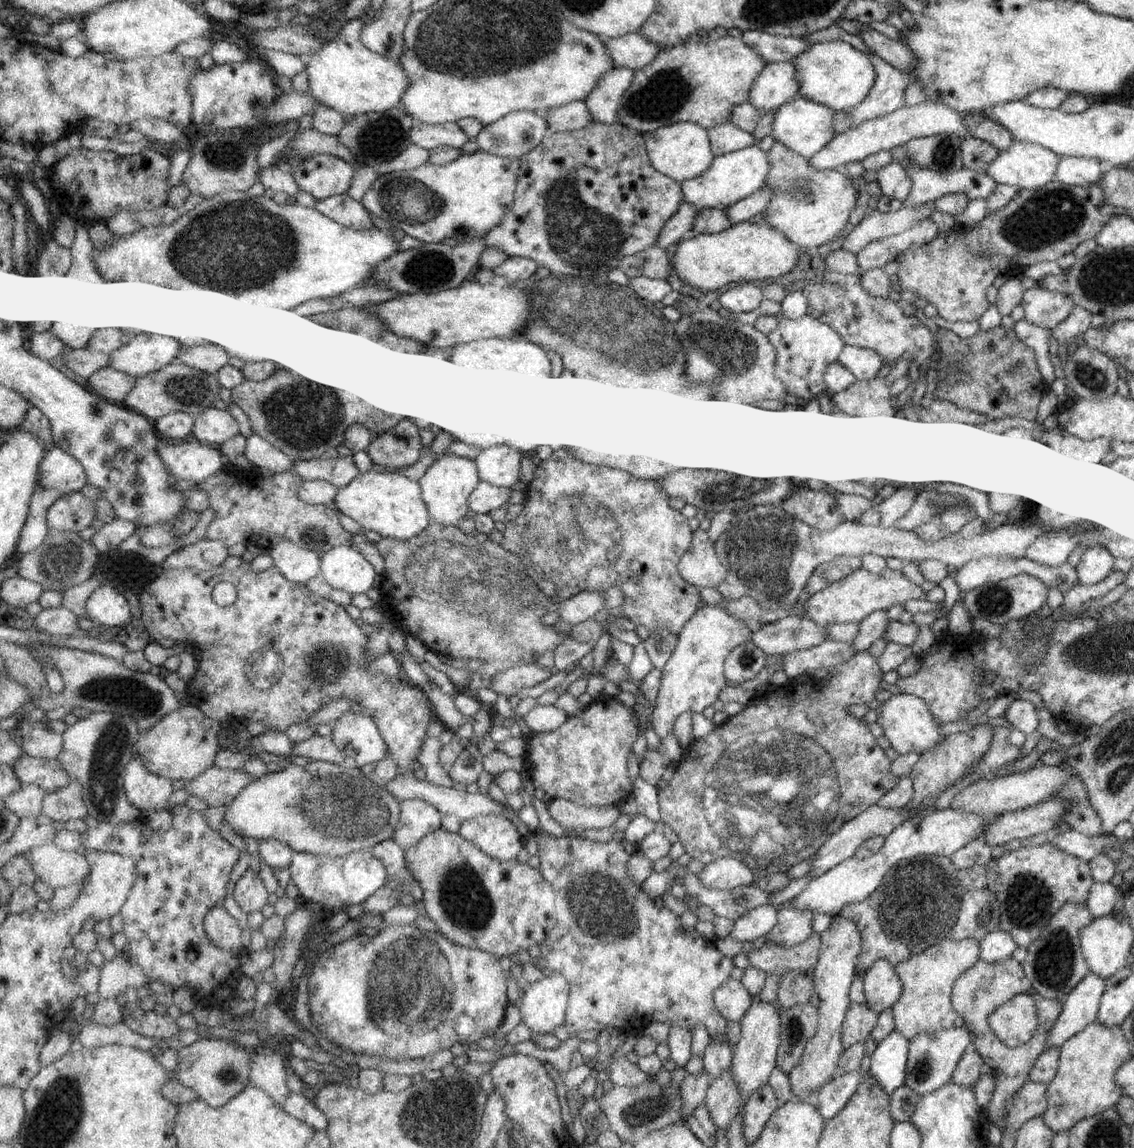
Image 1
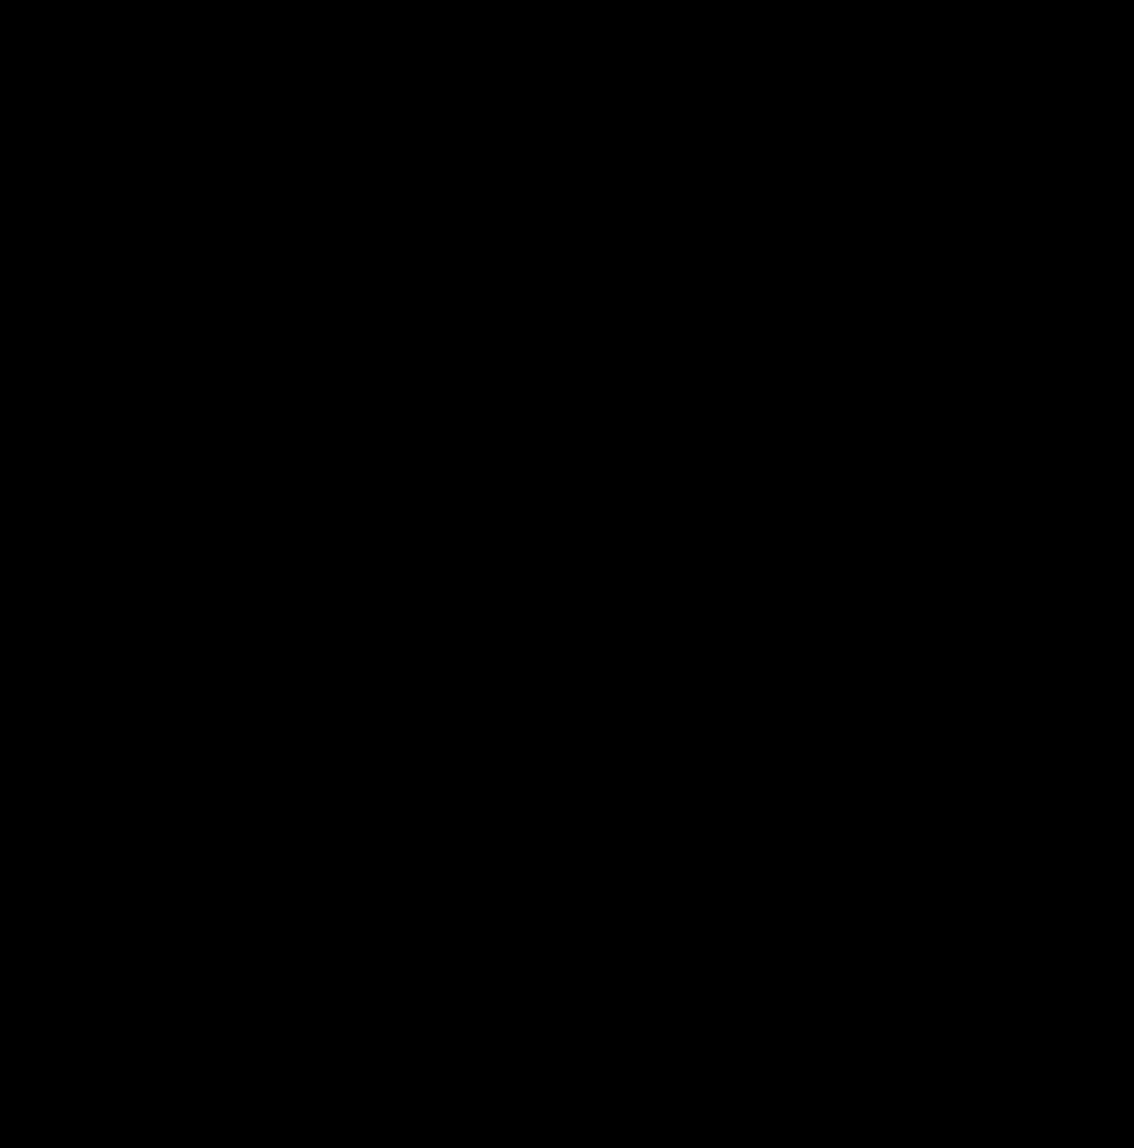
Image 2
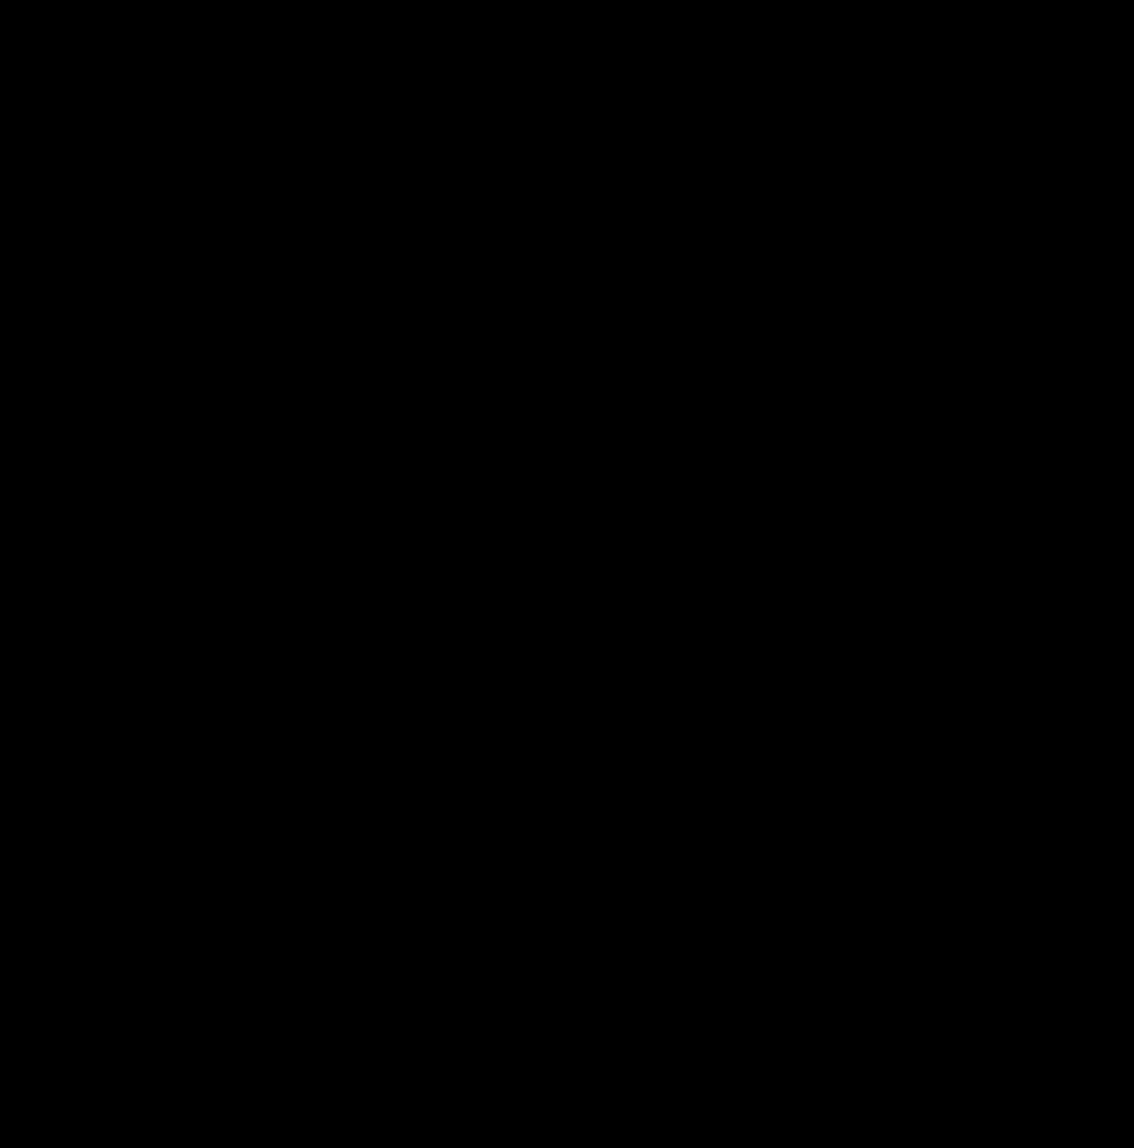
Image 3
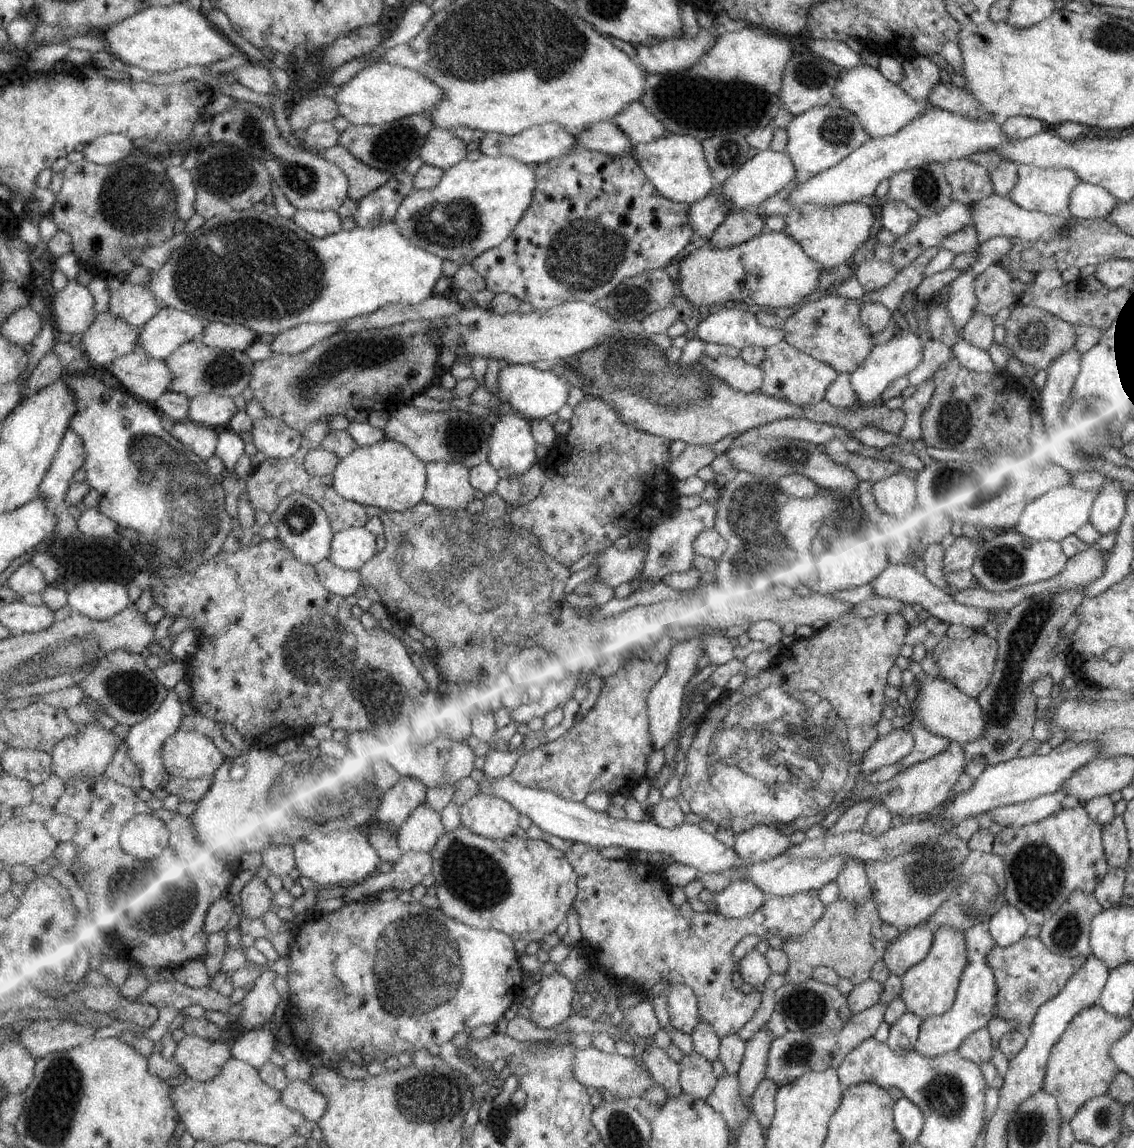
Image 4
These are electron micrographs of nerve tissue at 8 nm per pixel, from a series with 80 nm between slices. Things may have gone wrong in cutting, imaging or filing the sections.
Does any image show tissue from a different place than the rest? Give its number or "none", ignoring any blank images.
none

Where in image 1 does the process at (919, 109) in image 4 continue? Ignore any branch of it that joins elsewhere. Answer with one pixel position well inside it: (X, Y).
(832, 74)

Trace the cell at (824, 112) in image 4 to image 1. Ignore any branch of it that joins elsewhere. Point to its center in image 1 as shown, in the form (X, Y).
(803, 126)

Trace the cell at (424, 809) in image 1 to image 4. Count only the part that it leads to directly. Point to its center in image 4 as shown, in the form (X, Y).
(421, 834)

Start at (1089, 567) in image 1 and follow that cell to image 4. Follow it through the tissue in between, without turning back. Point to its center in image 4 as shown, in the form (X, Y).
(1109, 510)

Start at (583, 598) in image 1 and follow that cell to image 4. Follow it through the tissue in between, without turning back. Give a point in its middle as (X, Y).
(615, 567)

